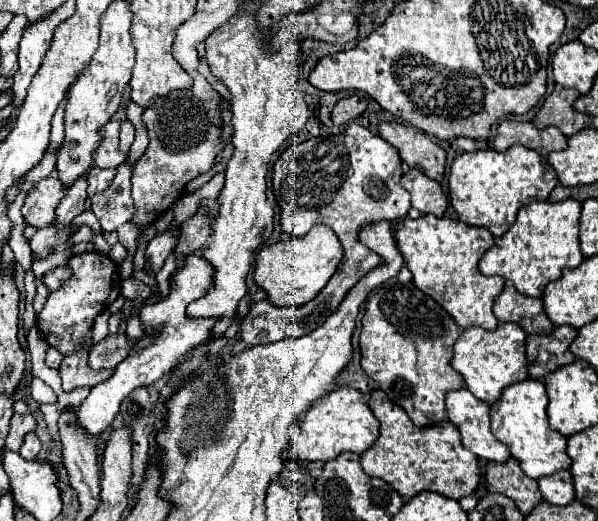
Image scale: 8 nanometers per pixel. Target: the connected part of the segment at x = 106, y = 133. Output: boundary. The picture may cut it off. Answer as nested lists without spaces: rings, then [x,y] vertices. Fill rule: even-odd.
[[[112,118],[102,126],[102,144],[94,150],[94,164],[100,168],[116,168],[120,162],[126,160],[124,154],[118,152],[118,128],[120,120]]]

